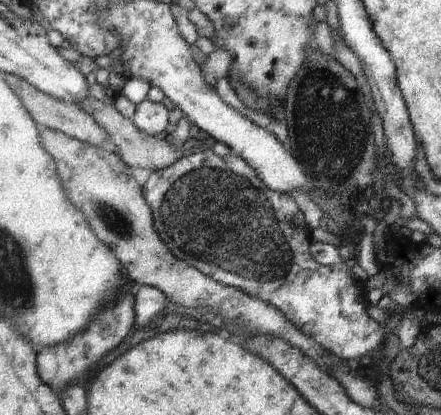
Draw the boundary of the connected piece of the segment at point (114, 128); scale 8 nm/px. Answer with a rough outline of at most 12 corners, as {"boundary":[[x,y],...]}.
{"boundary":[[82,102],[132,168],[168,168],[186,156],[170,136],[142,132],[116,106]]}

